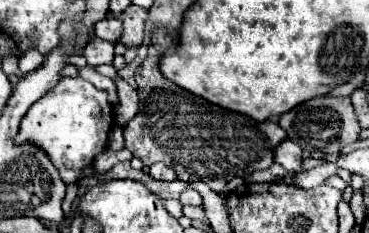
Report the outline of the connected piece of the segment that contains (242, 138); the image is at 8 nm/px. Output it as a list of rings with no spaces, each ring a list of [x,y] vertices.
[[[157,31],[153,33],[147,59],[135,73],[137,93],[139,93],[139,103],[141,105],[139,105],[139,113],[125,125],[125,131],[123,131],[125,147],[133,153],[133,157],[141,159],[143,165],[153,165],[157,161],[163,161],[169,167],[173,167],[173,171],[177,173],[177,177],[181,181],[203,181],[213,191],[223,191],[225,183],[231,181],[233,177],[243,177],[245,179],[247,175],[251,175],[255,171],[269,169],[275,163],[273,161],[275,149],[287,139],[285,131],[271,119],[253,121],[247,115],[233,113],[233,111],[227,111],[223,107],[217,107],[217,105],[185,91],[185,89],[177,87],[169,79],[165,79],[161,69],[159,69],[159,61],[173,47],[175,47],[175,43],[169,35],[157,35]]]

